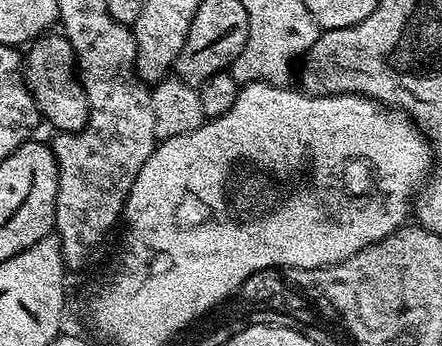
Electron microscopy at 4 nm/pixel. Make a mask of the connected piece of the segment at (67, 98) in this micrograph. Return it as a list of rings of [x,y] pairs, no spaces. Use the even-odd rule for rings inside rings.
[[[60,32],[42,34],[28,47],[23,58],[25,83],[29,86],[41,117],[54,126],[54,131],[82,130],[89,119],[89,105],[79,81],[77,57],[71,44]],[[30,49],[30,50],[29,50]],[[29,50],[29,54],[28,54]]]

